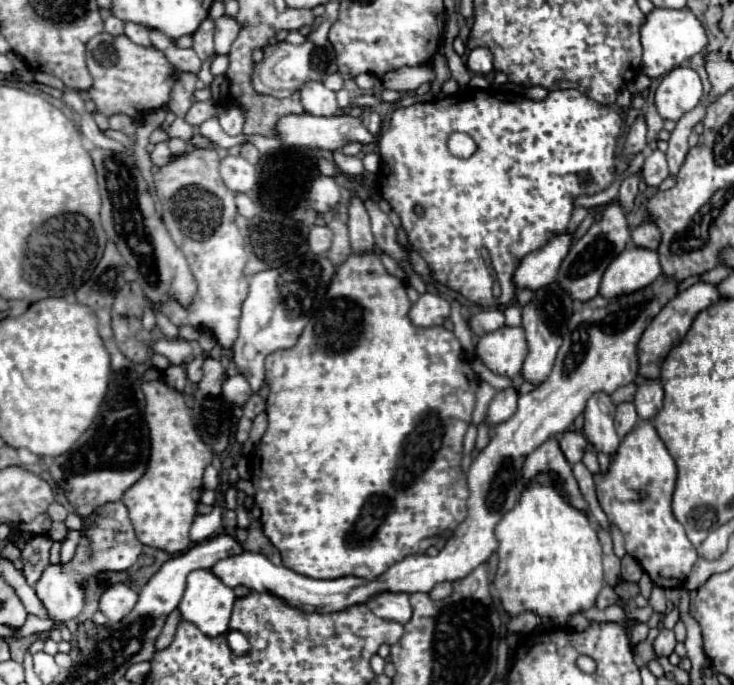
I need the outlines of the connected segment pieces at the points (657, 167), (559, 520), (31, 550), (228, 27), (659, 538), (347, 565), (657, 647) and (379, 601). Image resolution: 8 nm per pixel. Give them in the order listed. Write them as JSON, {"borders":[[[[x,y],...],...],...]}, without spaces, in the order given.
{"borders":[[[[653,150],[647,154],[645,164],[643,164],[643,178],[649,186],[659,186],[665,178],[669,176],[667,172],[667,160],[661,150]]],[[[539,474],[531,486],[523,490],[517,506],[505,514],[505,518],[497,524],[495,536],[499,540],[499,568],[493,580],[493,586],[499,594],[499,600],[505,612],[513,618],[521,612],[533,612],[539,618],[551,618],[553,626],[565,628],[567,620],[573,614],[585,612],[595,606],[597,596],[603,588],[603,564],[601,564],[601,544],[591,520],[569,506],[565,498],[555,488],[555,474]]],[[[37,534],[27,540],[21,552],[23,560],[23,574],[27,578],[27,584],[35,586],[35,582],[41,578],[45,566],[49,564],[49,550],[53,540],[47,534]]],[[[215,2],[209,16],[215,20],[215,54],[227,54],[233,38],[237,38],[237,22],[225,16],[223,2]]],[[[643,420],[625,436],[611,460],[605,476],[595,474],[597,498],[609,522],[617,524],[625,538],[625,550],[631,554],[657,586],[679,588],[691,572],[697,552],[689,542],[685,528],[675,520],[671,496],[675,490],[677,468],[665,444],[657,436],[651,422]]],[[[351,254],[347,262],[337,268],[337,274],[325,294],[321,312],[305,326],[299,342],[289,350],[277,350],[265,358],[265,376],[269,380],[267,396],[267,420],[269,426],[257,446],[255,466],[251,468],[251,484],[255,488],[255,504],[261,508],[263,534],[281,552],[283,566],[309,578],[377,578],[393,562],[399,562],[411,552],[411,544],[425,538],[453,532],[467,518],[467,478],[461,470],[463,436],[471,424],[471,412],[475,406],[475,376],[463,358],[463,350],[453,332],[443,326],[417,328],[409,322],[407,312],[411,302],[405,292],[405,282],[391,276],[381,264],[377,254]]],[[[663,628],[663,630],[659,632],[659,636],[655,638],[655,642],[653,642],[653,650],[655,650],[657,656],[669,656],[669,654],[673,652],[675,644],[677,644],[677,642],[675,642],[673,630]]],[[[379,594],[367,602],[369,610],[385,620],[395,620],[399,624],[407,624],[411,620],[411,604],[405,594]]]]}

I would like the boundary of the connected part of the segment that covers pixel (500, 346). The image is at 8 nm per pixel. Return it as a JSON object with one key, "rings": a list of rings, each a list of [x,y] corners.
{"rings":[[[505,326],[479,338],[475,346],[477,358],[495,374],[515,378],[521,372],[521,364],[527,354],[527,342],[523,328]]]}

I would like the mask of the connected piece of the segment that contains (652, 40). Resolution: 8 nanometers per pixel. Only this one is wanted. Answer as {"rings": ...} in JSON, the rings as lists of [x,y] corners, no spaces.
{"rings":[[[655,8],[649,14],[645,14],[645,22],[641,24],[639,32],[641,32],[641,44],[643,44],[641,72],[647,74],[649,78],[667,74],[669,70],[677,68],[681,62],[703,52],[707,46],[707,36],[701,22],[687,8],[681,8],[681,10]]]}

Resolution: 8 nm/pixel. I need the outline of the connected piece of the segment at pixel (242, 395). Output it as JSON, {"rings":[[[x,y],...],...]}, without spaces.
{"rings":[[[237,374],[237,376],[225,380],[225,384],[223,384],[223,396],[225,396],[233,406],[243,408],[245,402],[249,400],[249,396],[251,396],[251,388],[249,388],[247,380],[245,380],[241,374]]]}

